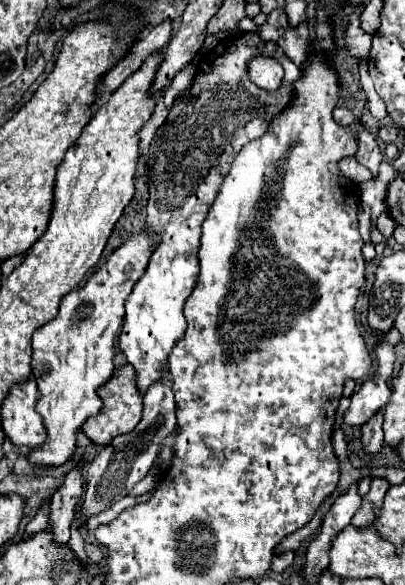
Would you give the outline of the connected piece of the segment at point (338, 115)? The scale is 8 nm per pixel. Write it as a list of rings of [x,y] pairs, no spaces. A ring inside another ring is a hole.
[[[341,106],[333,110],[333,118],[341,126],[351,126],[355,122],[355,114],[349,108],[341,108]]]

